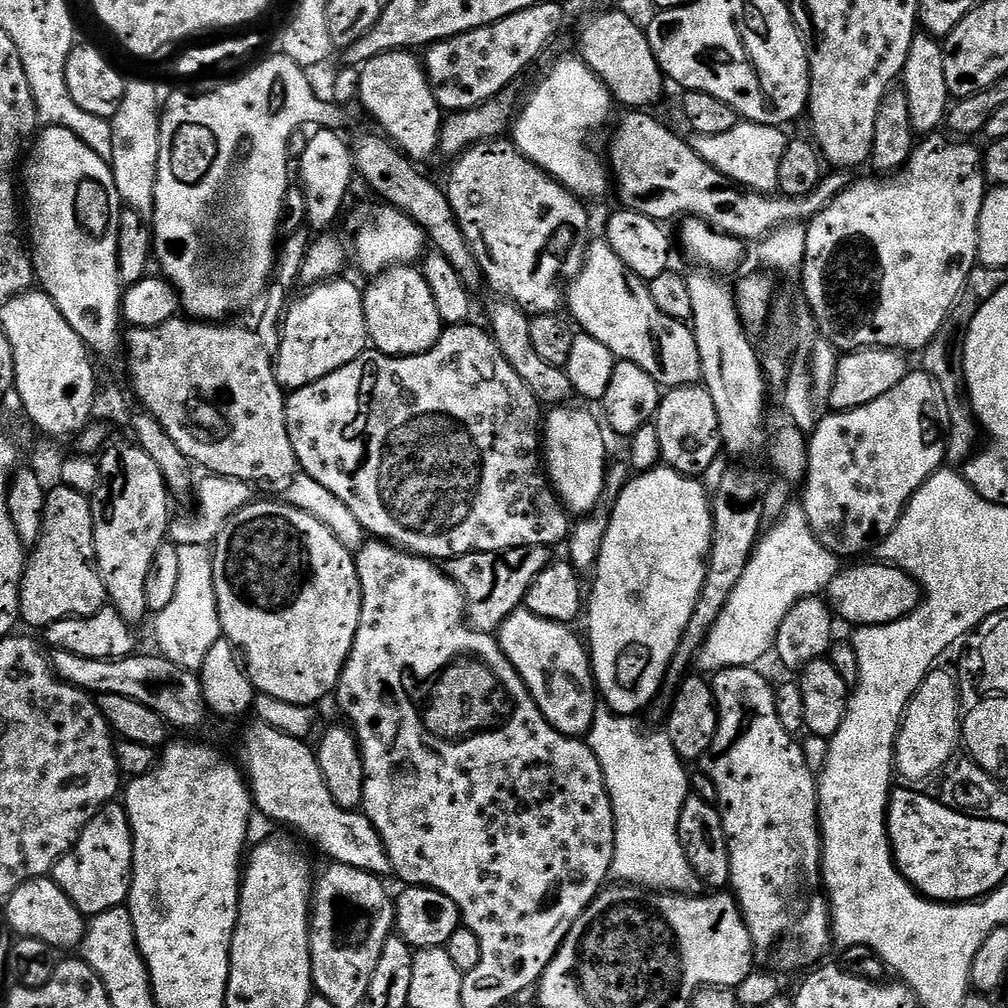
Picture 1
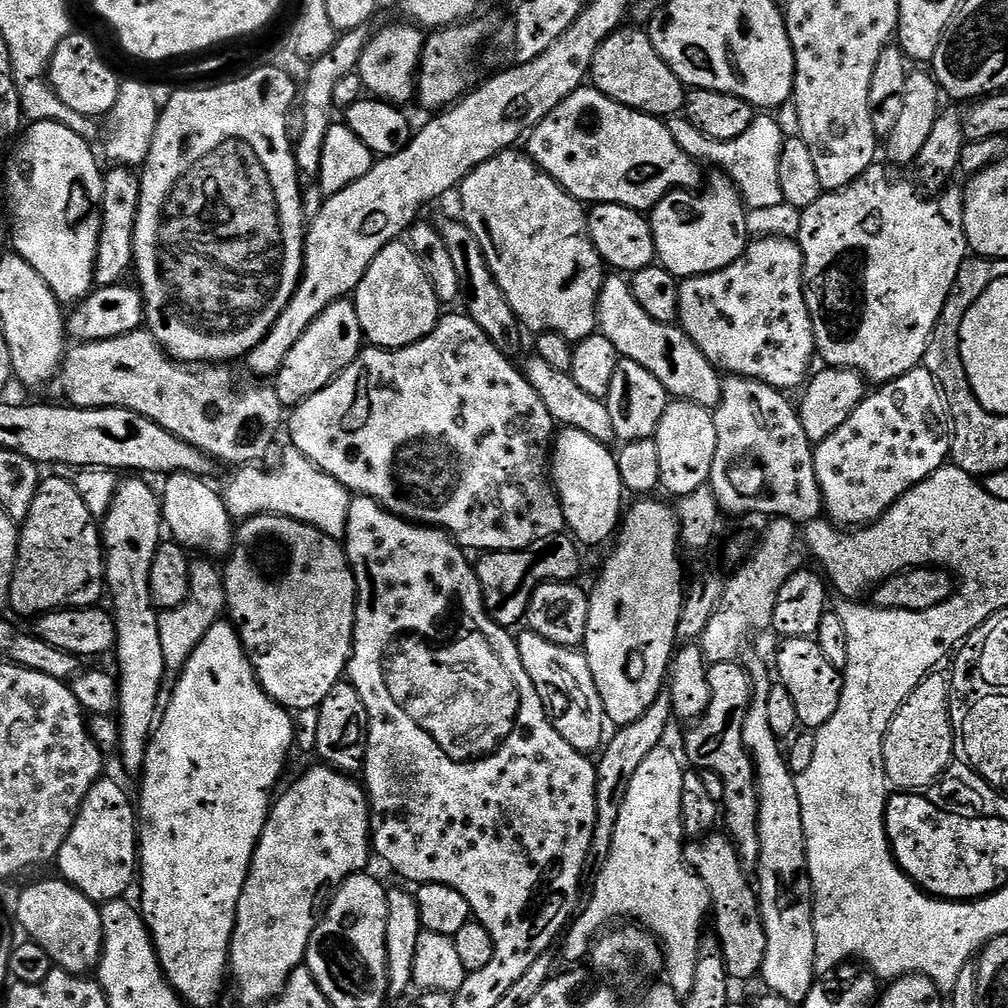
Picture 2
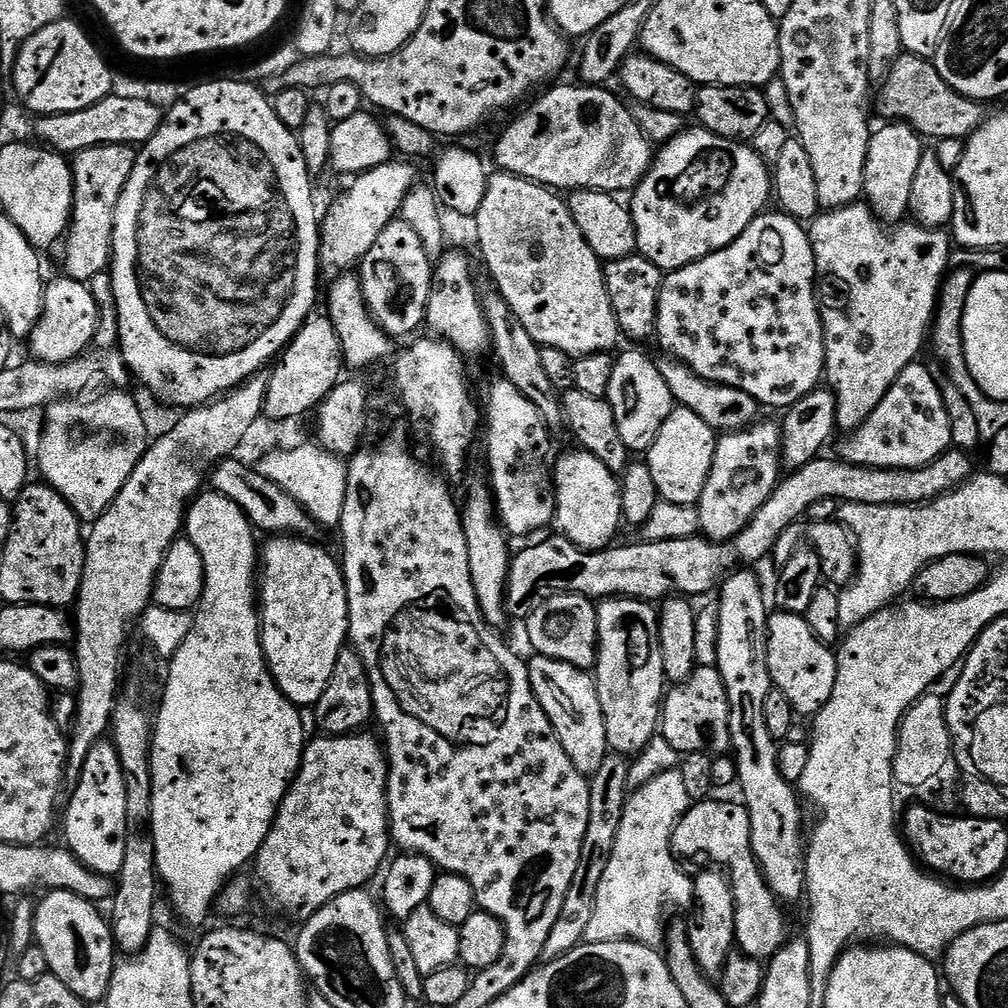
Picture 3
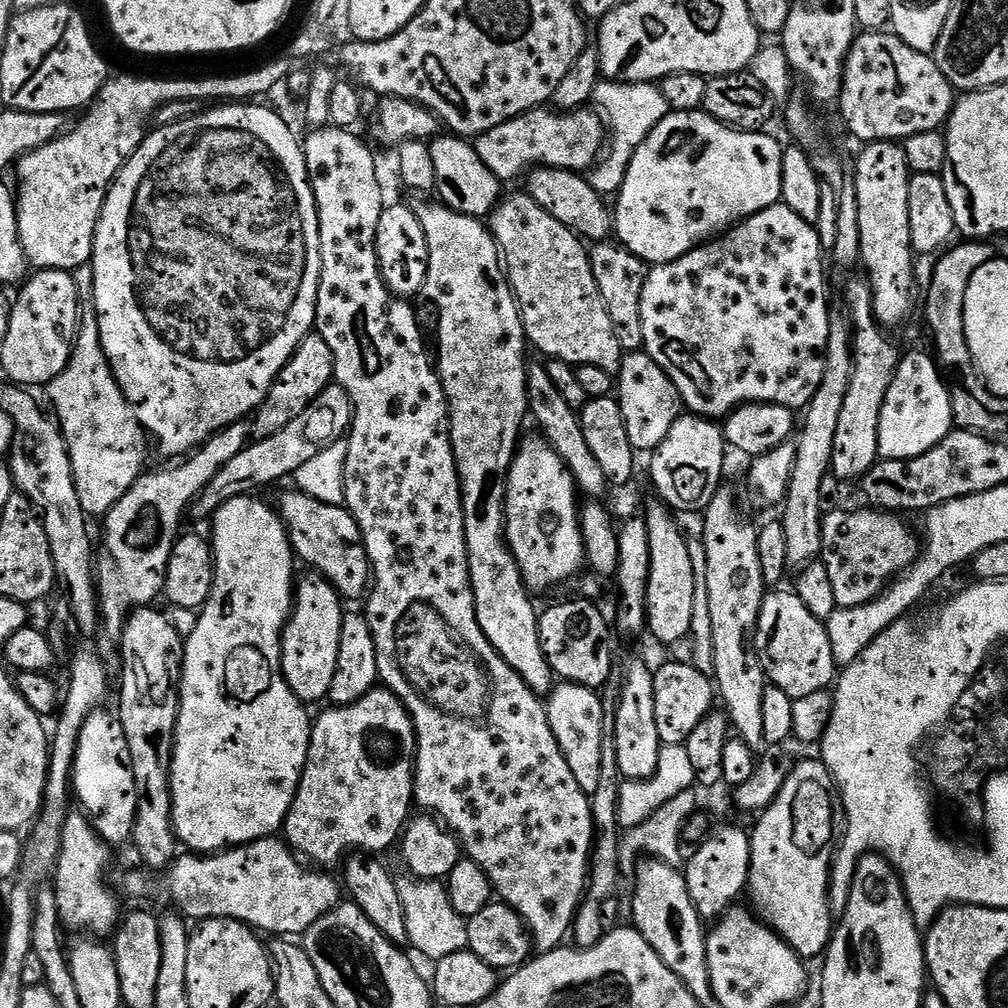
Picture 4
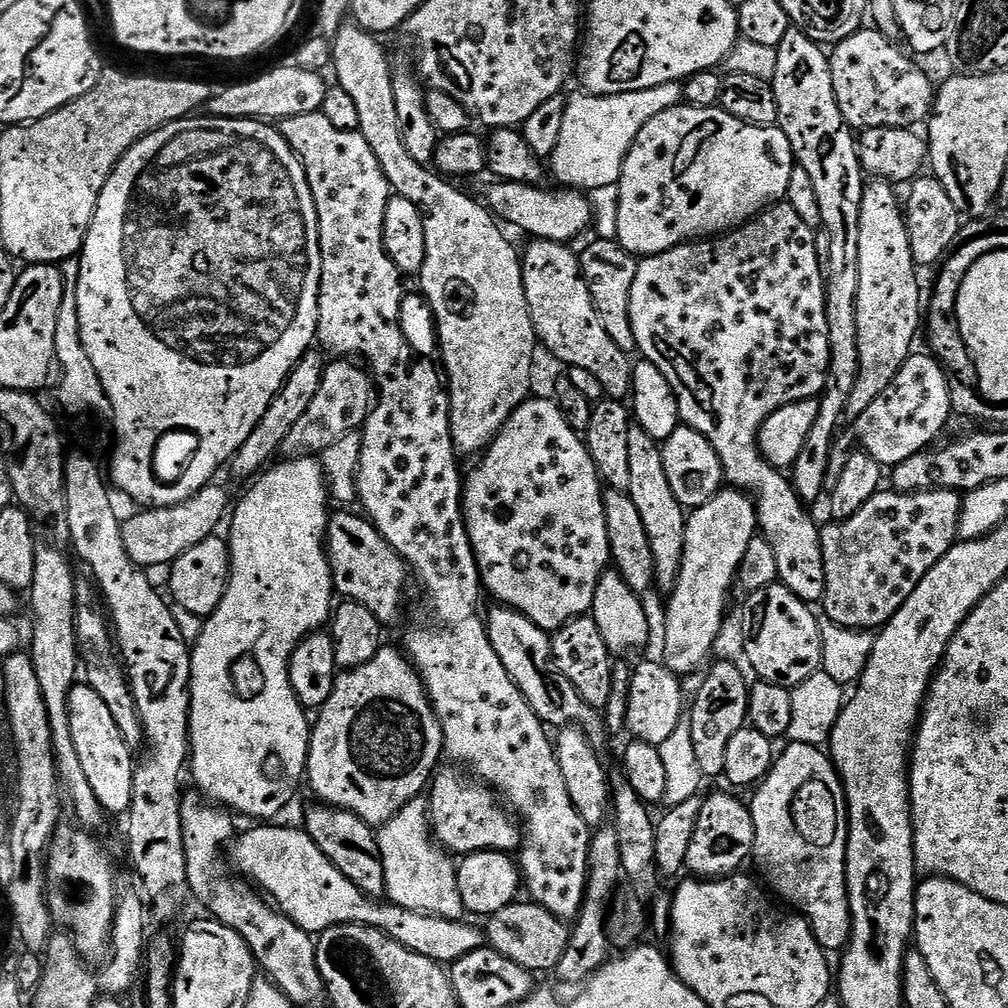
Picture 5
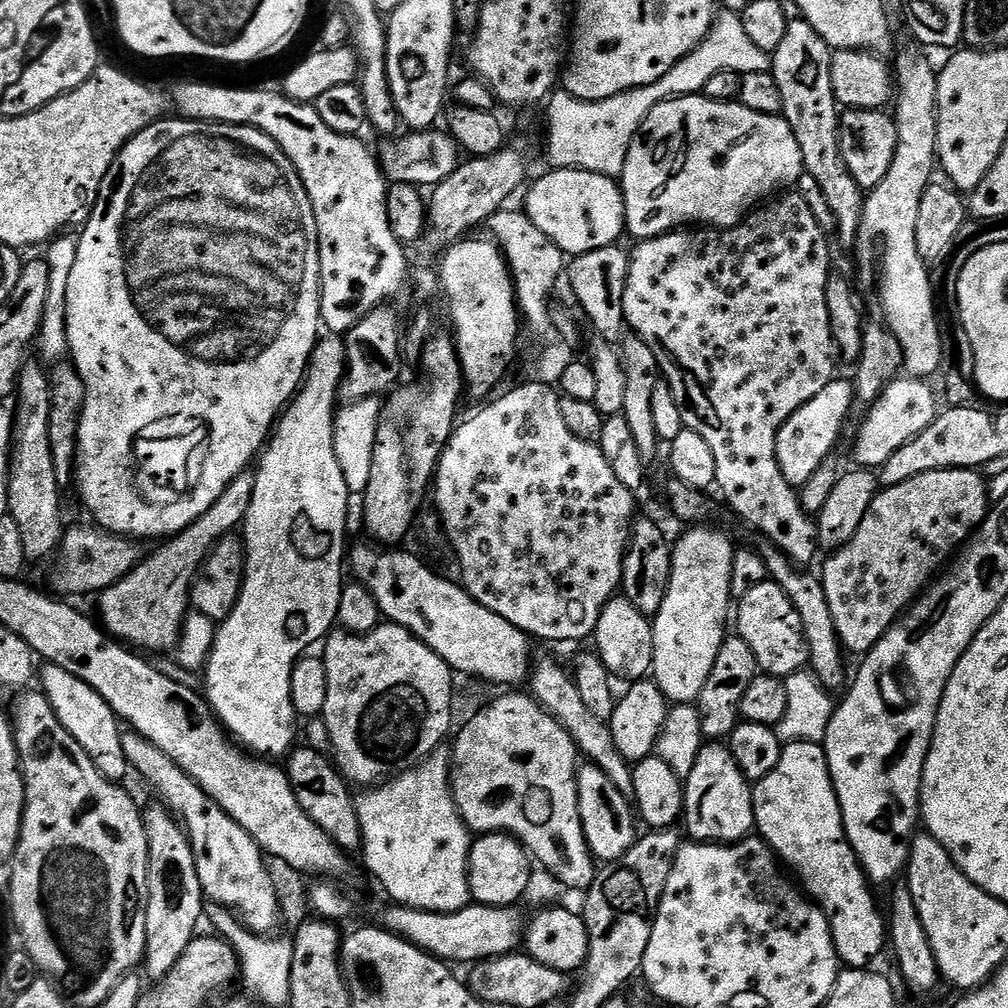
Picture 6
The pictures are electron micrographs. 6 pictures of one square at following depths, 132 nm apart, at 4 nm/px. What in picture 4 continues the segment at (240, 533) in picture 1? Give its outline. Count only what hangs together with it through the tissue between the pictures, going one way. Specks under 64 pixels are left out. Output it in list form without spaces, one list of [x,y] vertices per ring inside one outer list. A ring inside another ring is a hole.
[[[323,578],[304,580],[295,585],[294,603],[288,624],[284,627],[284,637],[280,639],[280,669],[284,671],[286,682],[292,693],[300,700],[324,700],[334,679],[334,666],[338,666],[338,638],[342,634],[342,618],[346,611],[342,597],[333,584]]]

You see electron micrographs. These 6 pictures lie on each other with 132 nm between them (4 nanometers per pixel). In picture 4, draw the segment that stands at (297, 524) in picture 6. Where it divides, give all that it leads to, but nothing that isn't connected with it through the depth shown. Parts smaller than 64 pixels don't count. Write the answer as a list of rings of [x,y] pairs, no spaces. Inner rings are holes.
[[[255,495],[239,496],[226,502],[211,517],[212,559],[216,561],[216,577],[210,590],[210,598],[204,607],[199,609],[194,626],[194,634],[186,637],[184,642],[184,668],[180,671],[180,713],[176,719],[176,745],[172,751],[172,829],[176,832],[177,841],[184,844],[192,854],[215,854],[226,848],[237,848],[239,844],[249,844],[255,840],[266,840],[275,837],[283,829],[284,820],[292,808],[304,767],[308,761],[308,747],[312,741],[313,721],[308,720],[305,701],[300,700],[290,690],[280,669],[280,639],[284,637],[284,627],[292,614],[294,603],[294,579],[292,580],[292,560],[294,553],[288,541],[288,532],[284,528],[279,511],[260,500]]]

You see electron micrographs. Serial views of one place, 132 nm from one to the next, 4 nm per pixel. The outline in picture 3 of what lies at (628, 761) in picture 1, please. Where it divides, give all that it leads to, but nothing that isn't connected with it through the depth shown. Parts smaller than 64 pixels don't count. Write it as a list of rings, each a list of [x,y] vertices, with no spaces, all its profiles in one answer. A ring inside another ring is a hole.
[[[678,770],[663,772],[658,774],[658,778],[654,778],[650,782],[646,782],[641,788],[635,789],[629,795],[624,813],[622,814],[622,826],[618,826],[618,838],[614,842],[614,854],[610,854],[610,862],[606,862],[606,874],[602,874],[602,883],[598,885],[598,898],[594,898],[594,910],[591,915],[590,922],[587,923],[583,943],[597,944],[598,942],[614,942],[615,940],[633,940],[639,944],[645,944],[651,948],[659,949],[666,940],[666,919],[664,920],[664,911],[667,908],[684,908],[693,903],[692,885],[693,877],[687,876],[683,872],[681,865],[675,856],[672,855],[672,835],[674,834],[674,826],[683,818],[684,813],[688,811],[690,801],[686,794],[686,782],[682,782],[682,774]]]

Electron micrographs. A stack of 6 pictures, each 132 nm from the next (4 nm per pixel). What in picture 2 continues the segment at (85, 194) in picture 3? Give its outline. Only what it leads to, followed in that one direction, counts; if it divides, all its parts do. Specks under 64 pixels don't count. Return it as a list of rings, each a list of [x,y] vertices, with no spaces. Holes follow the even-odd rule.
[[[112,166],[104,172],[104,199],[102,201],[102,219],[100,222],[100,241],[98,242],[98,254],[96,255],[96,279],[95,283],[102,288],[108,288],[111,284],[119,284],[125,279],[124,275],[129,275],[133,267],[132,255],[134,254],[134,226],[138,218],[138,206],[140,205],[140,177],[133,169],[127,166]]]

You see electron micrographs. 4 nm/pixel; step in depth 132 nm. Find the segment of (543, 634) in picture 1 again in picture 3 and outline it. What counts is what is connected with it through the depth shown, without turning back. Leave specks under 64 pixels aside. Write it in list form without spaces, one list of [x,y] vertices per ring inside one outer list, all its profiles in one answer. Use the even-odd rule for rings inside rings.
[[[533,655],[531,659],[527,661],[530,686],[562,742],[562,750],[566,750],[574,770],[589,778],[598,774],[602,762],[610,755],[610,749],[595,679],[585,669],[554,658]]]

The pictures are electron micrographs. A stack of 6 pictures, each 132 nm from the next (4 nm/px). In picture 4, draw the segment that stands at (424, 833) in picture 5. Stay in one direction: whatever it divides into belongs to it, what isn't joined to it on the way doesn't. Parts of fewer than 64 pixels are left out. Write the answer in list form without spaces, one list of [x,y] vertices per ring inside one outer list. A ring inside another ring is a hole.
[[[411,874],[397,875],[395,882],[405,914],[408,943],[416,947],[429,962],[446,958],[446,954],[463,952],[468,948],[468,925],[465,917],[454,910],[447,887],[438,880],[418,880]]]

